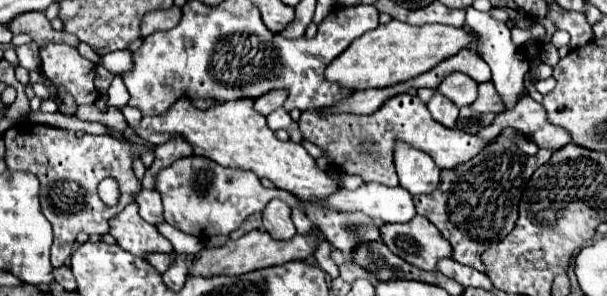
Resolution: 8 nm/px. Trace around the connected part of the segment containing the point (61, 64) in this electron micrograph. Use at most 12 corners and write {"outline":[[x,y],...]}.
{"outline":[[67,44],[39,48],[41,72],[93,104],[95,64]]}

